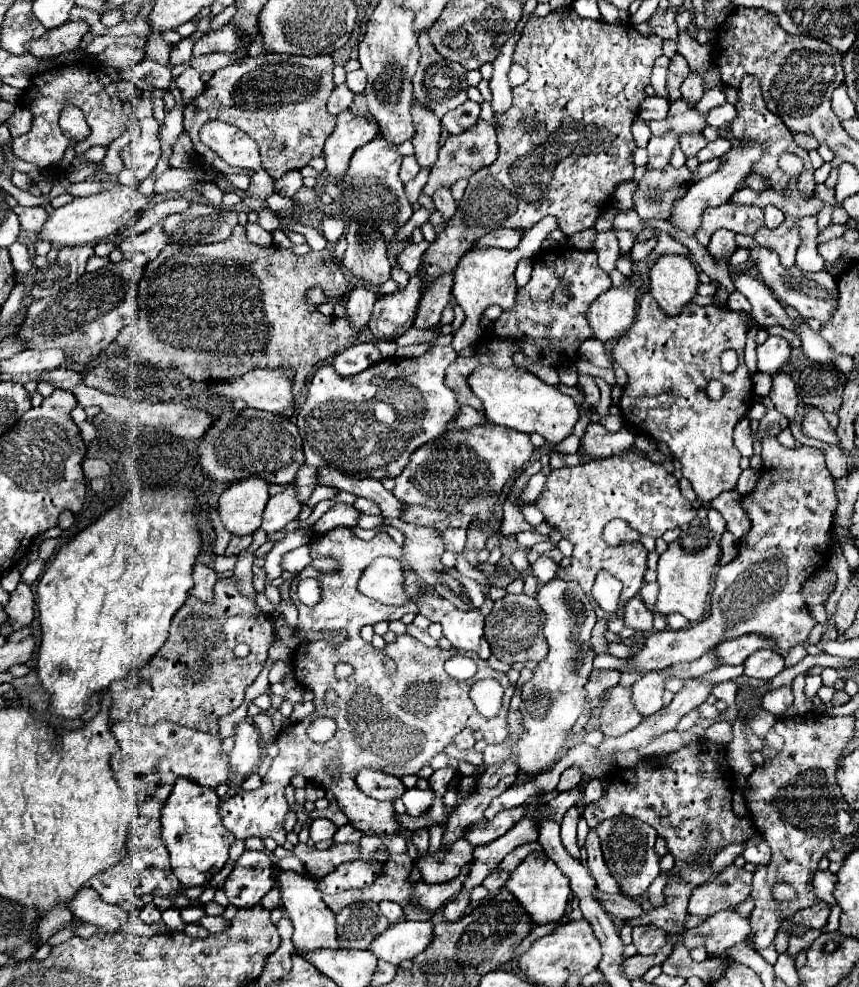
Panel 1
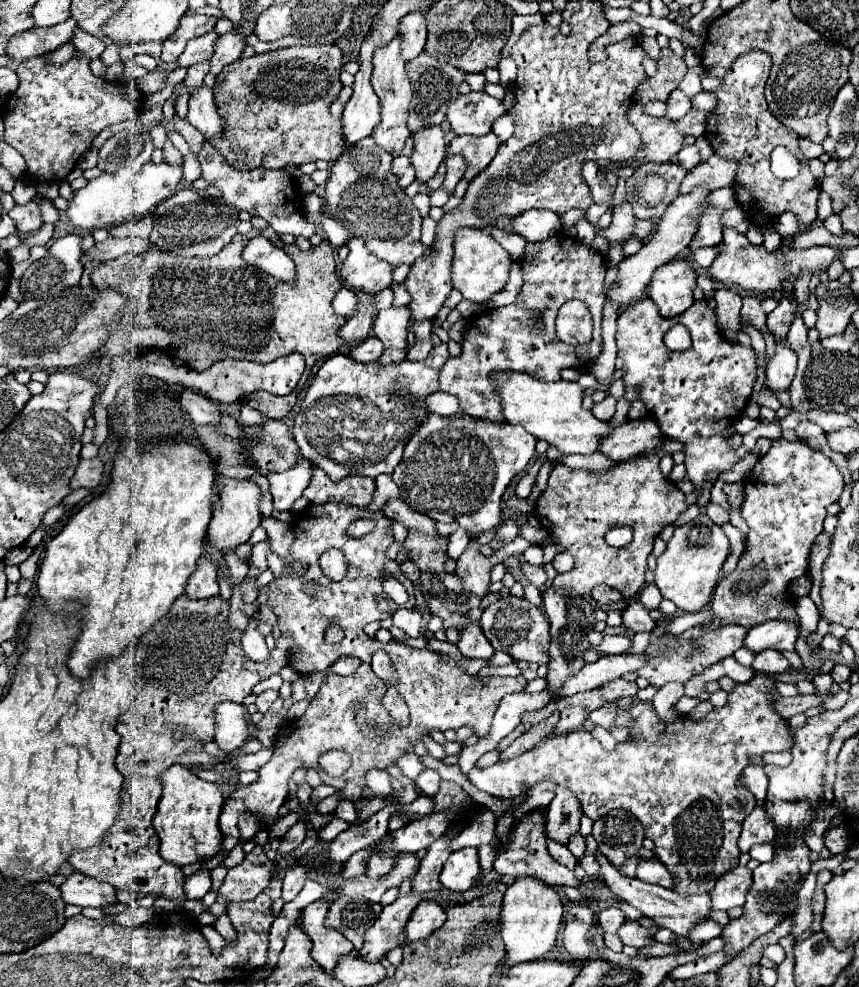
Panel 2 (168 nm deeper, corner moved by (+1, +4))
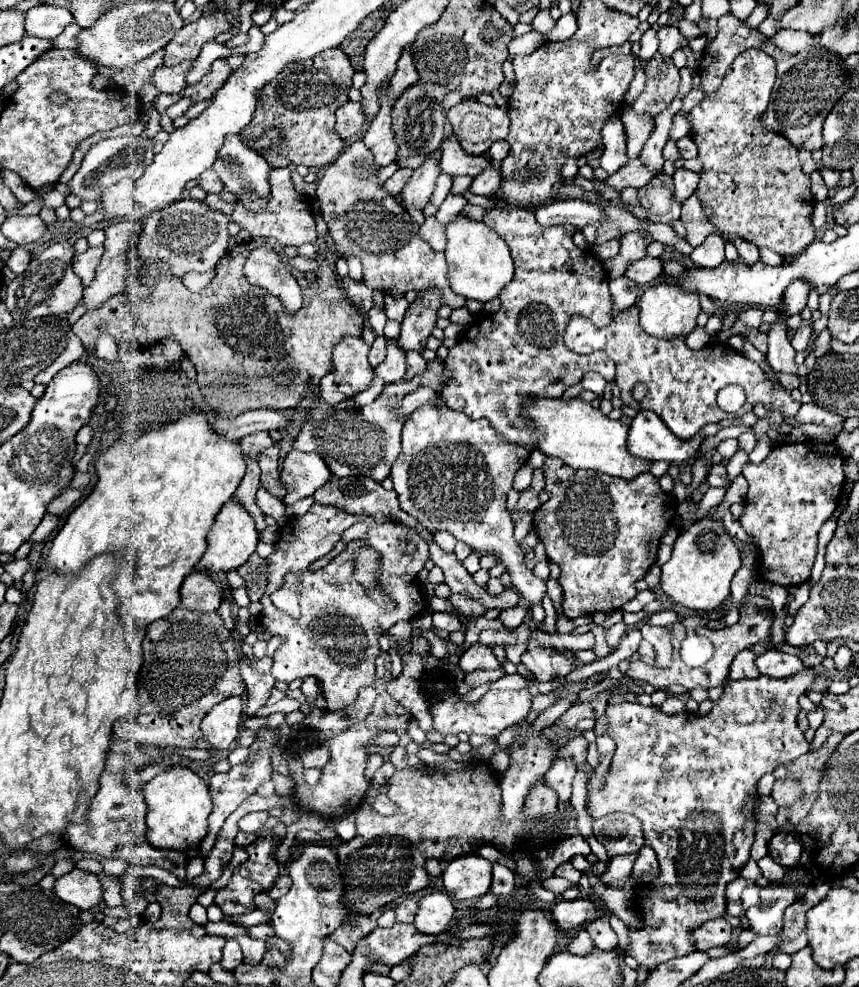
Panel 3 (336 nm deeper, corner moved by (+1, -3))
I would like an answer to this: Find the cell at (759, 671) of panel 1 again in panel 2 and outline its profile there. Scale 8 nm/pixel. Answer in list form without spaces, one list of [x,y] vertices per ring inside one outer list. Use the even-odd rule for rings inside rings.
[[[765,649],[765,651],[757,653],[753,659],[753,669],[757,673],[765,673],[765,675],[785,673],[789,667],[791,667],[789,661],[781,653],[777,653],[775,649]]]

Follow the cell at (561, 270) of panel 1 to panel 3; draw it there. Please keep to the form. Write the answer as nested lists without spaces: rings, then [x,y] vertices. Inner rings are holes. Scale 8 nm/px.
[[[491,208],[487,210],[483,222],[493,228],[509,246],[513,262],[515,262],[515,276],[507,284],[505,292],[501,292],[501,310],[489,318],[481,318],[475,324],[467,328],[457,340],[453,348],[449,348],[449,356],[445,360],[445,366],[449,368],[449,380],[445,382],[445,388],[441,392],[441,400],[451,408],[467,414],[469,418],[487,418],[491,426],[503,434],[509,442],[525,444],[527,448],[535,448],[533,438],[527,434],[529,422],[521,416],[521,402],[525,396],[543,396],[543,398],[559,398],[569,386],[579,382],[585,372],[595,370],[605,380],[615,378],[615,364],[609,360],[605,352],[595,352],[591,356],[579,356],[571,354],[561,336],[565,330],[565,324],[569,322],[569,316],[581,314],[587,316],[597,328],[605,328],[611,322],[611,294],[607,288],[607,274],[603,270],[603,264],[589,256],[589,252],[579,250],[573,244],[575,228],[569,226],[557,226],[557,228],[541,228],[535,222],[535,216],[531,210],[523,208]]]

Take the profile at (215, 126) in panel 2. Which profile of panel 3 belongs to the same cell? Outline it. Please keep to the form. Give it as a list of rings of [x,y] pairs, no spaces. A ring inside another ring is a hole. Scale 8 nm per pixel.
[[[237,134],[225,136],[225,142],[221,146],[221,150],[217,152],[217,160],[213,164],[213,170],[217,172],[217,176],[221,178],[221,182],[225,184],[225,188],[229,192],[233,192],[237,198],[241,198],[241,202],[253,210],[253,212],[261,212],[265,208],[265,202],[269,198],[269,172],[271,168],[267,166],[265,158],[261,154],[257,154],[255,150],[247,148]]]

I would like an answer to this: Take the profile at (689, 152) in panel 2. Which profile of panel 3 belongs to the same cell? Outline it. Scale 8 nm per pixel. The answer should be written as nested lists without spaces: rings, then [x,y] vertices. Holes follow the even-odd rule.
[[[677,168],[673,174],[673,182],[675,182],[675,196],[679,202],[683,202],[697,188],[699,174],[693,170],[687,170],[687,168]]]

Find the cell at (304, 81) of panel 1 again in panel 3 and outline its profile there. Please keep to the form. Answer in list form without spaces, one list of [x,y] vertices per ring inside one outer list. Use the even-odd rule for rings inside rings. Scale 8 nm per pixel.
[[[339,48],[325,50],[309,60],[287,64],[267,86],[261,88],[253,120],[239,132],[239,138],[243,142],[257,140],[277,128],[281,144],[269,150],[259,150],[271,168],[285,168],[289,164],[305,164],[309,168],[329,166],[345,148],[345,142],[335,130],[335,110],[349,100],[347,92],[351,88],[353,72],[351,62]]]

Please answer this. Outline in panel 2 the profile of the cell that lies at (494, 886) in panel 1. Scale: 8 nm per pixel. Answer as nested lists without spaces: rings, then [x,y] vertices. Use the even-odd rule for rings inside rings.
[[[537,809],[537,813],[529,813],[529,817],[525,817],[525,821],[517,821],[505,851],[497,857],[493,867],[501,875],[537,877],[537,879],[541,879],[541,881],[545,881],[549,885],[555,883],[555,885],[577,887],[583,897],[595,897],[595,889],[589,889],[587,885],[583,885],[569,869],[565,869],[563,865],[553,861],[553,857],[549,855],[549,851],[547,851],[547,833],[545,833],[545,809]]]

